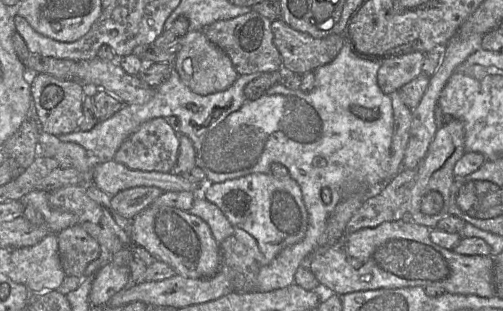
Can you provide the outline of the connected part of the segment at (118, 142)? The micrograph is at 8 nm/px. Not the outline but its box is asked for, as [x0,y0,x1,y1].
[57,42,394,292]

